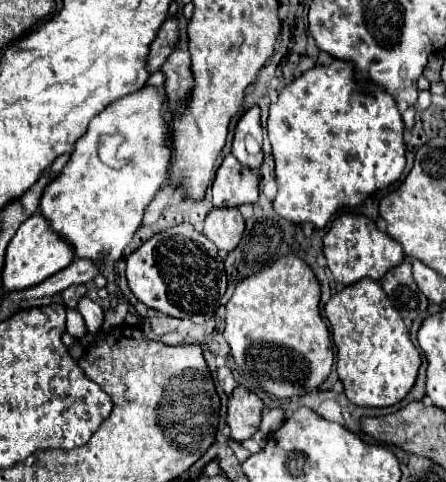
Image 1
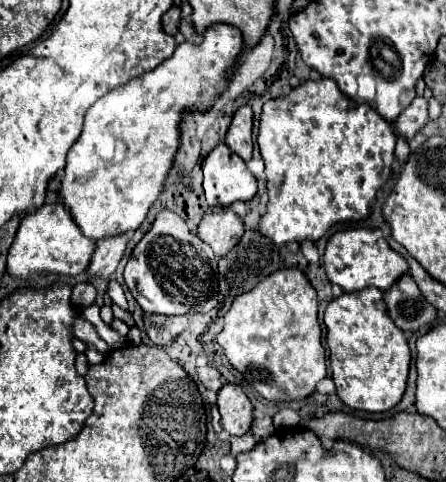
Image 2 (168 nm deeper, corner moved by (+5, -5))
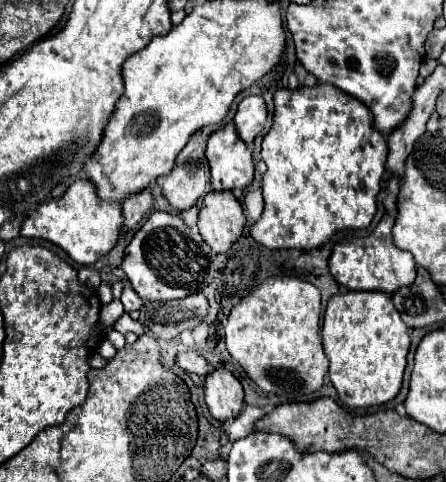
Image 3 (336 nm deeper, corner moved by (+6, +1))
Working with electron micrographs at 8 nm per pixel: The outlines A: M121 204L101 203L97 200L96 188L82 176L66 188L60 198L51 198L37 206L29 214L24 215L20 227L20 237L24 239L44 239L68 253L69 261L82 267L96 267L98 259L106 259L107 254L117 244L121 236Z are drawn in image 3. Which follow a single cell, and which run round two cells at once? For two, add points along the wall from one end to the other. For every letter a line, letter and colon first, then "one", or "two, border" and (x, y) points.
A: one

